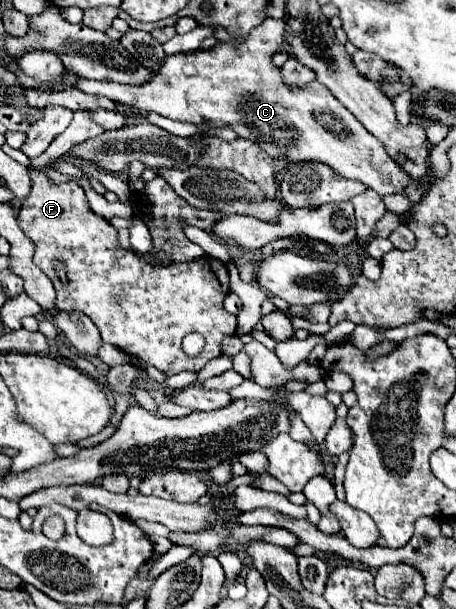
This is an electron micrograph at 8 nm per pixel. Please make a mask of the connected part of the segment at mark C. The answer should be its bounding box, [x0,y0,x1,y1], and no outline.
[75,18,413,196]

